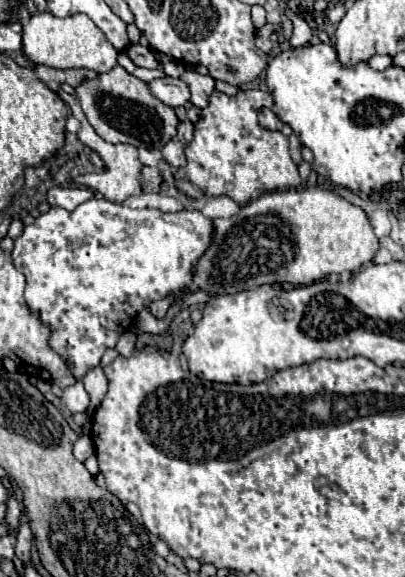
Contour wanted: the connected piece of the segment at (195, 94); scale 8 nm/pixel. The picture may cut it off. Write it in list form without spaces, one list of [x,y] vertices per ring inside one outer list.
[[[184,71],[180,75],[180,79],[188,85],[192,97],[192,105],[196,107],[206,107],[208,105],[208,97],[214,91],[214,79],[210,75],[200,75],[198,71]]]

